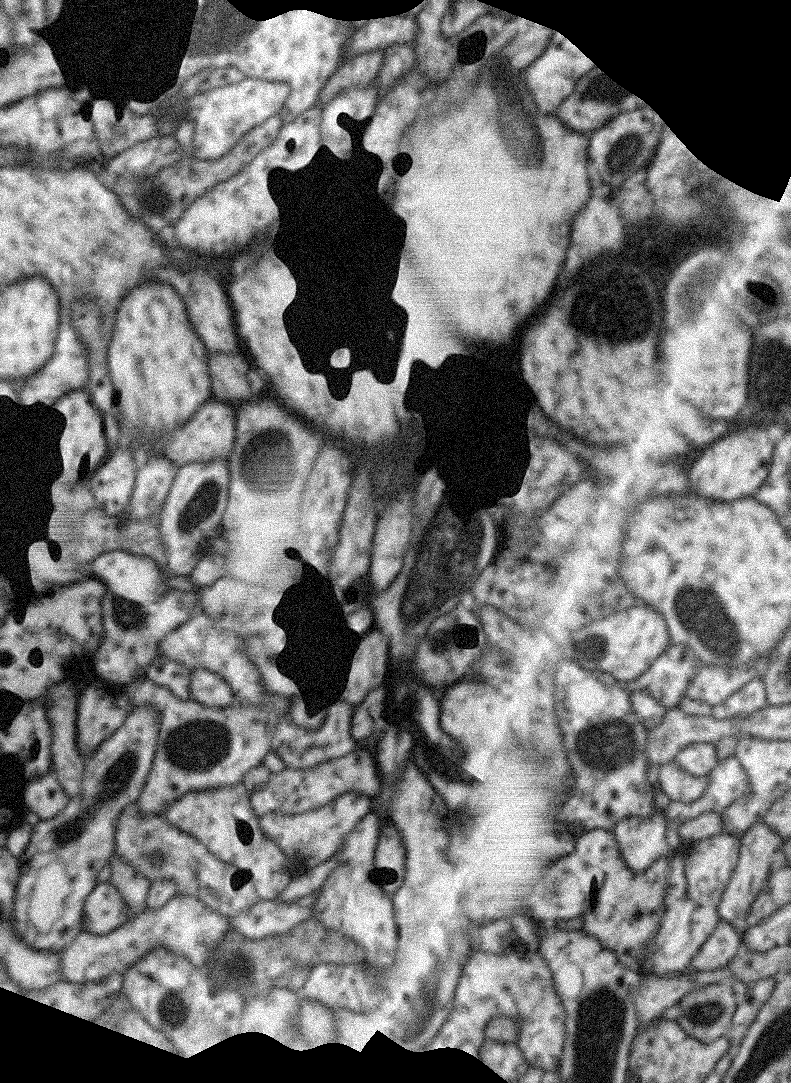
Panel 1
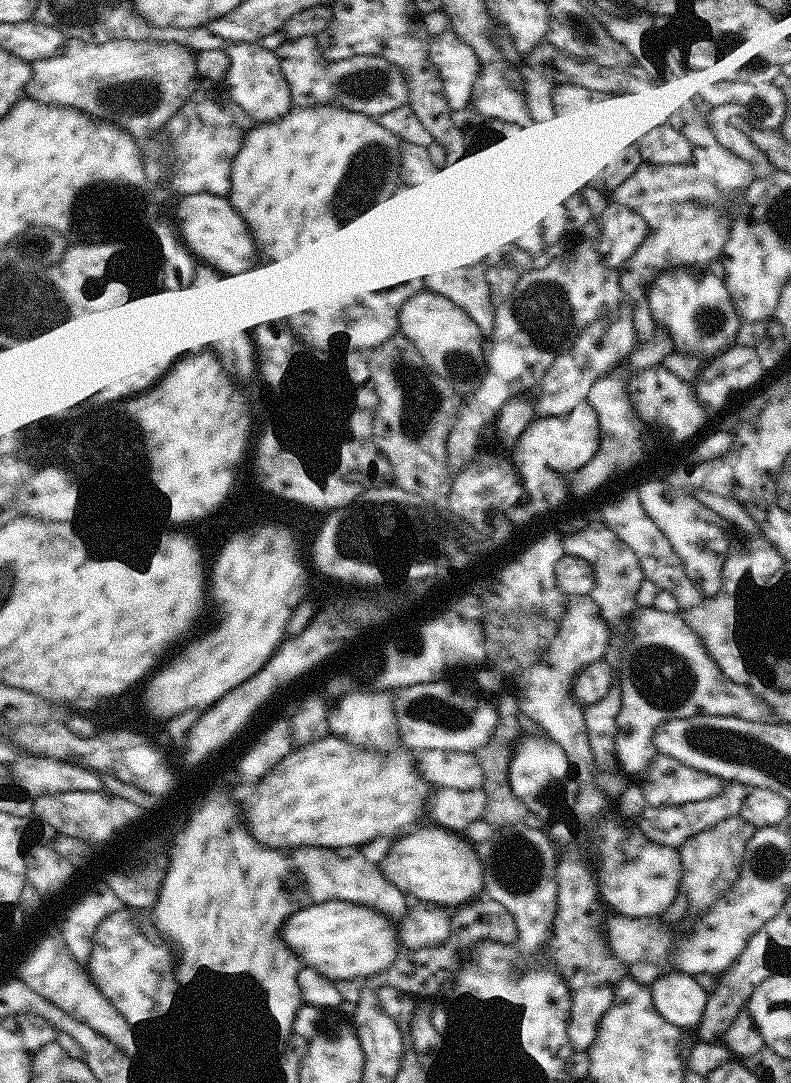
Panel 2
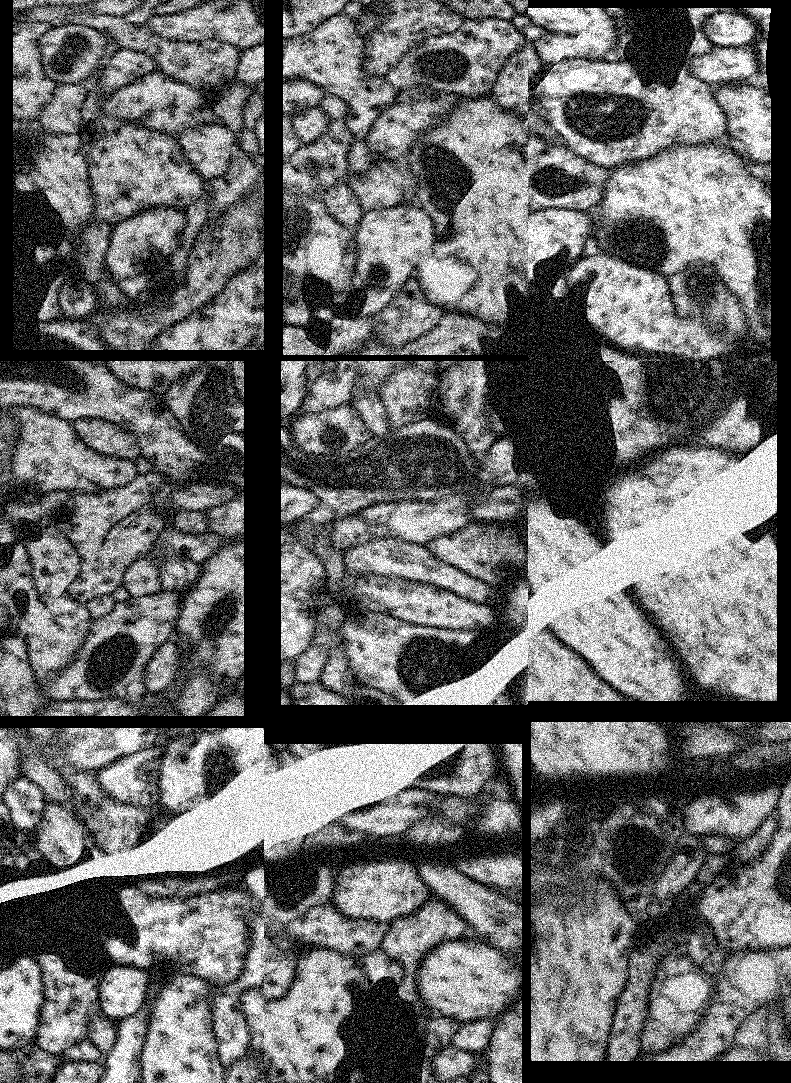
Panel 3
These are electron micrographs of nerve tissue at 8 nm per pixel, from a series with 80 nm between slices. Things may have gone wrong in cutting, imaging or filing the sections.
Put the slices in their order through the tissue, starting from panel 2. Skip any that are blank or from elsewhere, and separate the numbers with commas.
2, 1, 3

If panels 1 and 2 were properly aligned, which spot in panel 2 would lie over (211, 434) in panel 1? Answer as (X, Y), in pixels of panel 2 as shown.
(358, 728)

